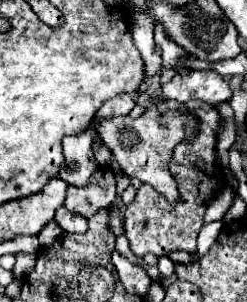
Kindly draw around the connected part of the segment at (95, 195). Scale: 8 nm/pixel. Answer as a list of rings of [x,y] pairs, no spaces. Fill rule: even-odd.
[[[98,167],[90,180],[88,188],[68,186],[68,196],[64,200],[64,208],[90,218],[100,208],[108,208],[116,198],[115,174],[109,167]]]

